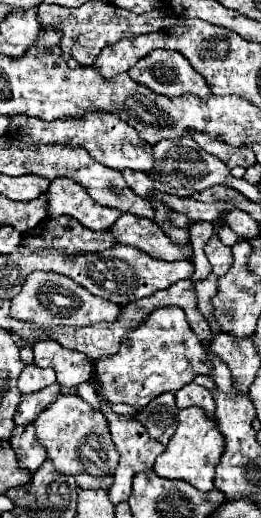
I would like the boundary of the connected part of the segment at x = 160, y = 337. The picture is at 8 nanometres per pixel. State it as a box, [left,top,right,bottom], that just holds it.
[96,307,212,407]

